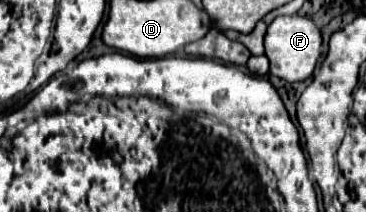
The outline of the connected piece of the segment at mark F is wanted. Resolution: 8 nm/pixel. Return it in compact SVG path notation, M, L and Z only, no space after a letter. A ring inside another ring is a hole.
M276 17L268 27L264 47L266 57L270 59L270 75L276 75L284 81L304 81L312 75L322 53L322 35L320 29L306 17Z

